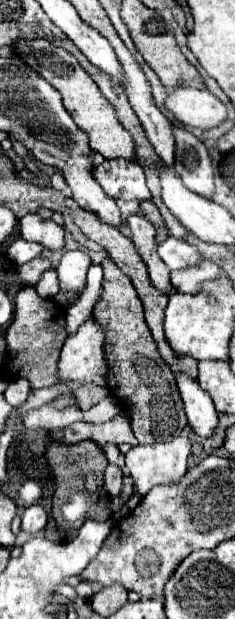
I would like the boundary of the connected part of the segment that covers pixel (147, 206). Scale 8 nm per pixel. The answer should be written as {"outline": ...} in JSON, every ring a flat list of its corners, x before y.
{"outline":[[143,200,143,202,141,202,141,214,155,226,155,230,157,230,157,240,165,240,165,238,169,236,165,224,163,224,161,214,159,214,157,206,155,206,151,200]]}

